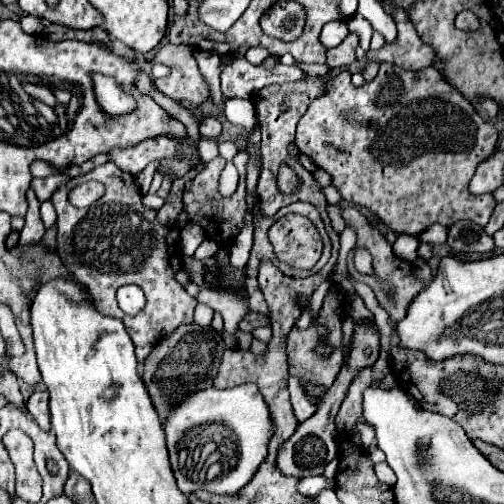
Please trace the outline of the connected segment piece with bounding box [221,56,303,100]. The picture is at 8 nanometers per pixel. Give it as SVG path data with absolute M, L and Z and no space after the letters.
M237 56L221 70L221 92L223 98L251 98L269 84L283 84L301 80L303 70L299 66L275 66L271 70L263 66L253 66L243 56Z

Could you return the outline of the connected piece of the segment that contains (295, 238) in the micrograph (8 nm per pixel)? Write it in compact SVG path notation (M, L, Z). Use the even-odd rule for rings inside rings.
M283 216L267 232L275 256L291 268L309 270L321 256L317 228L303 216Z

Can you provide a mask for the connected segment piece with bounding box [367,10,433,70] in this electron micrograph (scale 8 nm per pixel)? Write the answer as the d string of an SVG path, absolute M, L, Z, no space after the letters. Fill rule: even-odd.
M397 10L393 14L393 20L397 22L397 30L399 30L397 44L395 46L385 44L379 52L369 50L367 58L377 62L393 62L407 70L423 70L427 66L433 66L433 48L421 42L417 30L407 20L407 16Z

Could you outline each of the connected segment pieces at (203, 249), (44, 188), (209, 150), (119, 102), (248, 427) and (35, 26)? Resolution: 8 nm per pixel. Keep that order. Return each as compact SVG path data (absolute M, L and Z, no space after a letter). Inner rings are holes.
M203 240L203 244L195 250L193 258L195 258L195 260L209 260L217 250L219 250L219 244L217 244L217 242L213 242L213 240Z
M55 174L55 176L47 176L47 178L33 178L31 186L35 186L35 194L37 198L43 202L47 200L59 186L67 184L67 180L71 180L67 174Z
M201 138L199 140L199 154L201 154L201 160L203 162L209 162L217 156L217 142L211 142L211 140L205 140Z
M93 76L95 82L95 94L97 94L97 102L99 106L109 114L109 116L121 116L121 114L129 114L135 108L135 100L131 96L127 96L113 78L109 76Z
M253 384L219 390L205 388L185 398L163 422L171 468L181 492L207 490L213 494L239 494L265 462L273 436L273 418L261 392ZM211 470L211 476L209 476Z
M23 16L21 18L21 26L27 34L37 34L43 30L43 24L41 24L41 18L39 16Z

